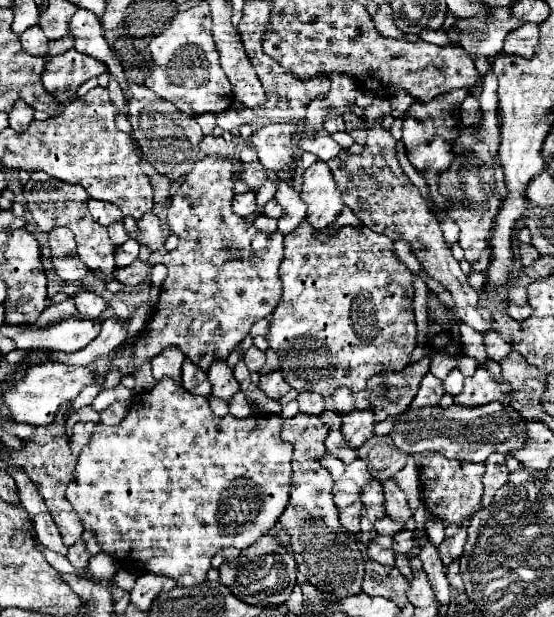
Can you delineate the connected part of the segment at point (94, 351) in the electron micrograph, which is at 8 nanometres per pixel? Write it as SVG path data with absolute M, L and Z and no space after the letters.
M107 318L103 320L99 336L91 344L87 344L85 348L73 354L56 351L51 360L59 360L67 364L91 364L95 358L107 356L113 348L117 348L125 340L125 334L127 334L127 326L123 322L119 322L117 318Z

